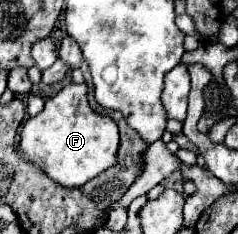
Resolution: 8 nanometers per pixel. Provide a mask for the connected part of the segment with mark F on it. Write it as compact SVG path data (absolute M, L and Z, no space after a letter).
M70 83L58 95L46 101L42 113L24 123L18 149L30 163L60 185L82 187L116 163L118 143L120 137L116 123L106 115L98 115L90 107L86 85Z

